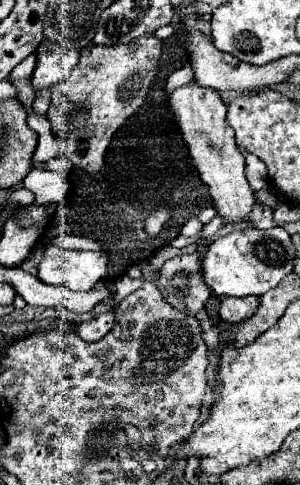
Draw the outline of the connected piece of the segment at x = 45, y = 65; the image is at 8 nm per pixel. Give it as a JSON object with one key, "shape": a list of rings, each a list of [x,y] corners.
{"shape":[[[42,41],[36,55],[38,55],[38,63],[32,73],[32,85],[34,87],[52,87],[58,81],[66,79],[66,75],[70,75],[70,71],[78,63],[80,51],[68,51],[60,47],[58,43]]]}

